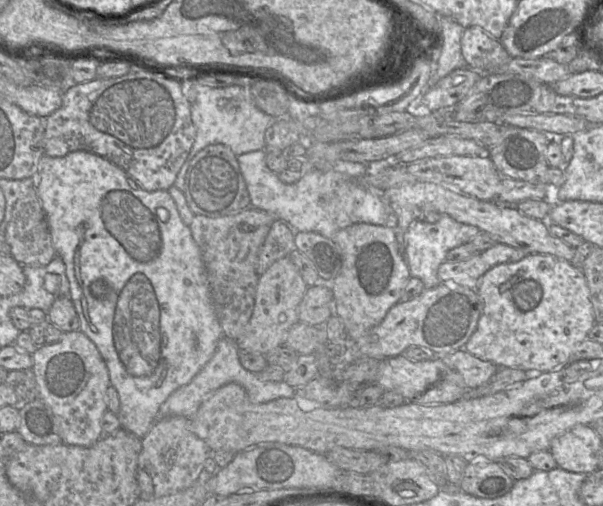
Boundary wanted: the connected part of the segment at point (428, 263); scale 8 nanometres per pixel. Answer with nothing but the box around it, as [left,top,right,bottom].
[405,214,481,289]

